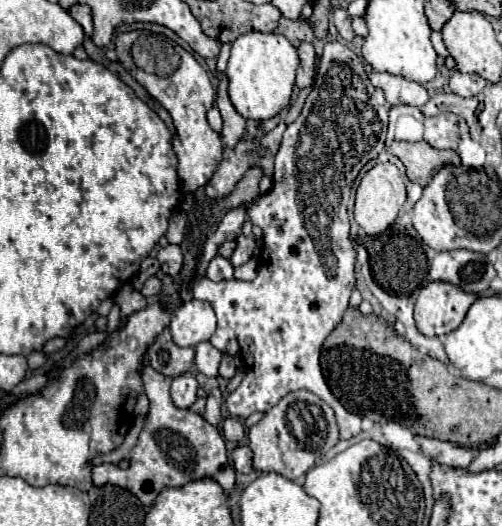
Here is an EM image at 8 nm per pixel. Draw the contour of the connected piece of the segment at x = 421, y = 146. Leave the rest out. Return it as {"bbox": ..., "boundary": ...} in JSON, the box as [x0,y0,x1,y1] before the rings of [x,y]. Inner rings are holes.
{"bbox":[391,141,461,187],"boundary":[[[393,141],[391,153],[397,155],[403,161],[403,165],[407,167],[407,177],[423,187],[443,165],[461,163],[459,155],[455,151],[433,149],[431,145],[427,145],[427,141],[417,141],[417,143]]]}

